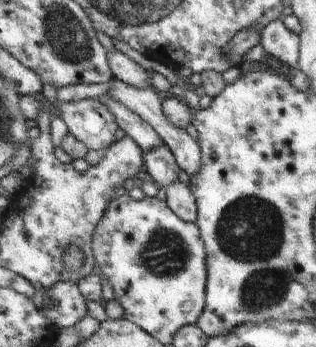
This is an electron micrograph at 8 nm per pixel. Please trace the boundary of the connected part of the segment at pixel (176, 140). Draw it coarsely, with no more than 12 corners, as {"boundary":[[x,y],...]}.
{"boundary":[[111,77],[103,95],[155,129],[179,169],[201,169],[197,141],[167,121],[151,87],[135,89]]}

